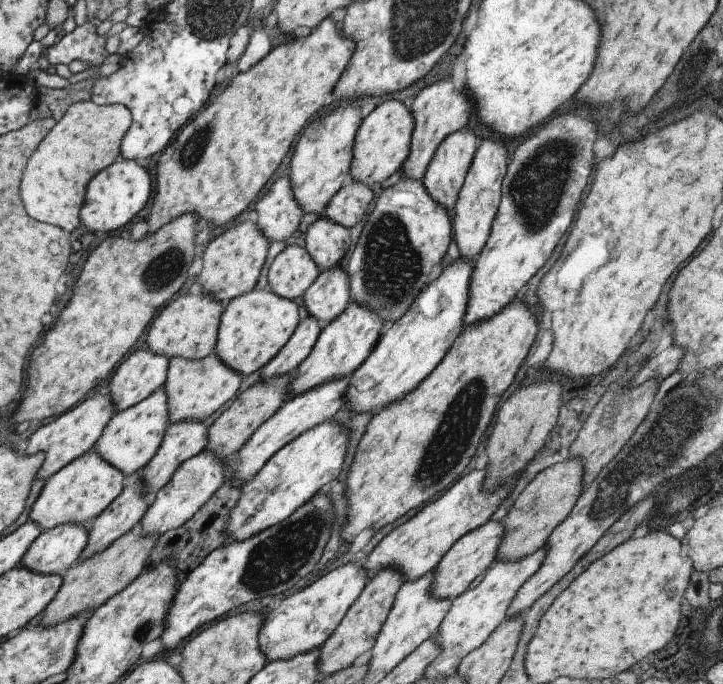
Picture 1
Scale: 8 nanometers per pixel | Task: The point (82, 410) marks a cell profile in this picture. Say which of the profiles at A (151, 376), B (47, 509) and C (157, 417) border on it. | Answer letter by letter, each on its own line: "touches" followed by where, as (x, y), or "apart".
A: touches (111, 403)
B: touches (67, 464)
C: touches (101, 430)

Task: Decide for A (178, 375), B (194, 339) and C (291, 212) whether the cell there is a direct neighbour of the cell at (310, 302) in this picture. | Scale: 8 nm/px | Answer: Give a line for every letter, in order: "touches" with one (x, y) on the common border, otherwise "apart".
A: apart
B: apart
C: apart

